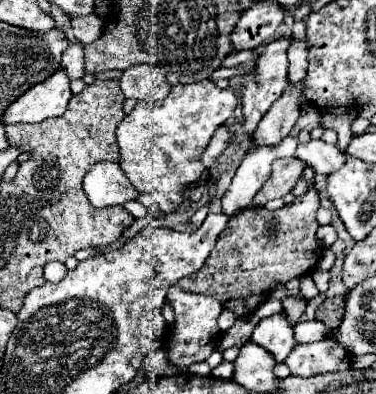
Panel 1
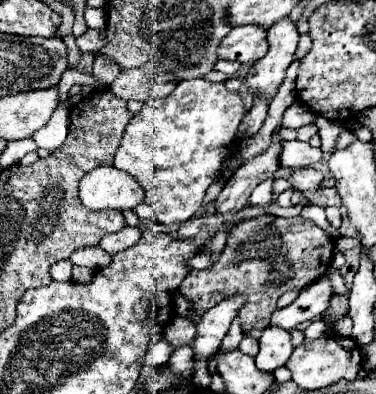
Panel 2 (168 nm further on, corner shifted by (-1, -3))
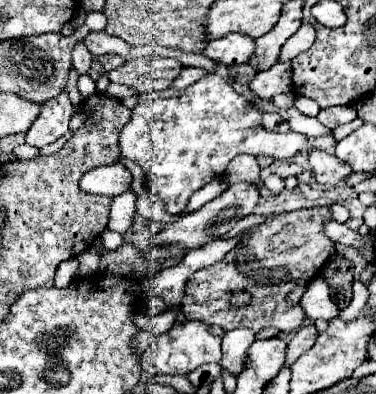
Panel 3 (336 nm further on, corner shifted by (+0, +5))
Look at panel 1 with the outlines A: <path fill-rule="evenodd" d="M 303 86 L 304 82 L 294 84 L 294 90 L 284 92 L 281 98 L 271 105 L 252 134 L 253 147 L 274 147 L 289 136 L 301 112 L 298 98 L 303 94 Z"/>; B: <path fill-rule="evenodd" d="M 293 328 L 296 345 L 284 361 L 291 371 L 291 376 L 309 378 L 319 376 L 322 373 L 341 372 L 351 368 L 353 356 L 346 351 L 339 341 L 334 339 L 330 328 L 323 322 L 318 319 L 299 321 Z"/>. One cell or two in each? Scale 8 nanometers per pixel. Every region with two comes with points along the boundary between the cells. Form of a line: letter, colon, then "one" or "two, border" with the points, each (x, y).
A: one
B: two, border (331, 334), (310, 342), (296, 343)

